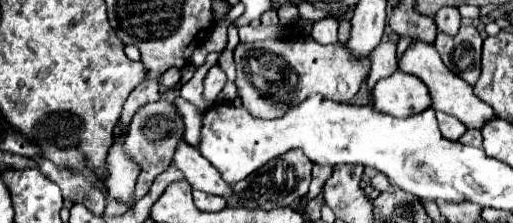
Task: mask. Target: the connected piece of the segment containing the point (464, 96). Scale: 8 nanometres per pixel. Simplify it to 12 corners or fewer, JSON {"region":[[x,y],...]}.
{"region":[[411,43],[399,69],[419,77],[433,109],[467,129],[495,119],[491,105],[453,75],[435,47]]}

